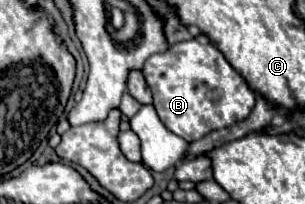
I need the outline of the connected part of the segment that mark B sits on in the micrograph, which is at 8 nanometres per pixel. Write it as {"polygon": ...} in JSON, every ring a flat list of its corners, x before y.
{"polygon":[[198,39,176,43,164,53,154,53,144,63,142,73,152,89,158,117,172,133,188,143,202,139,214,129,230,127,246,119,256,103,256,95,224,55,212,43,200,43]]}

